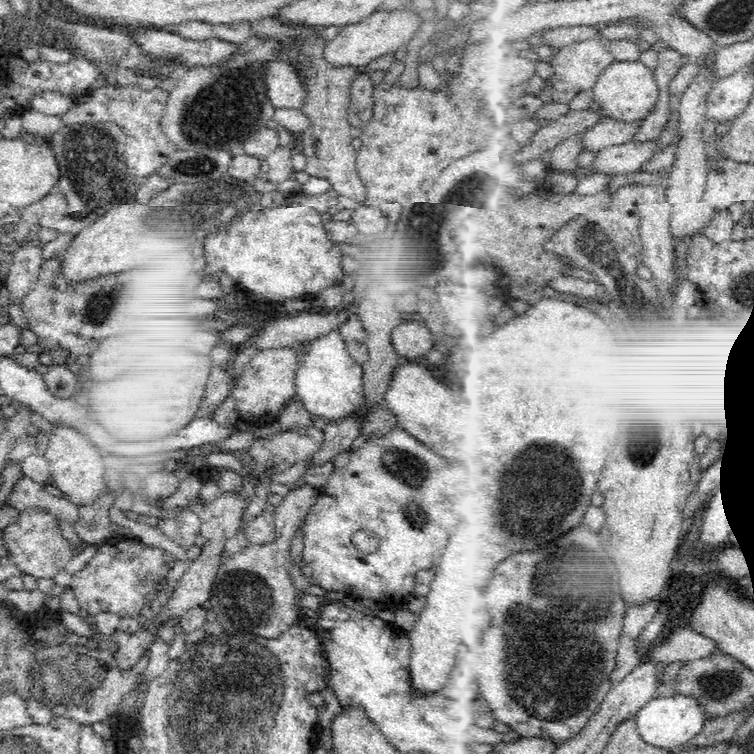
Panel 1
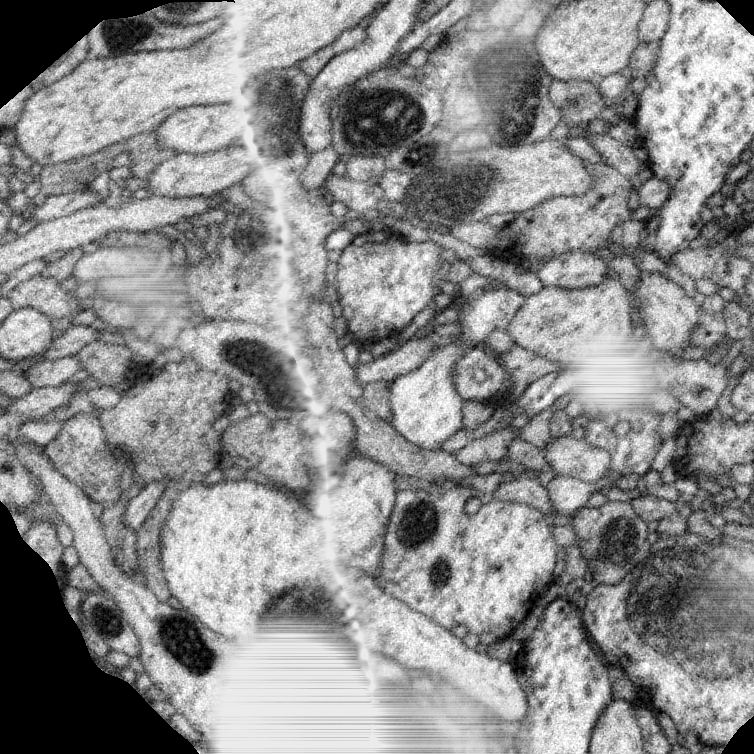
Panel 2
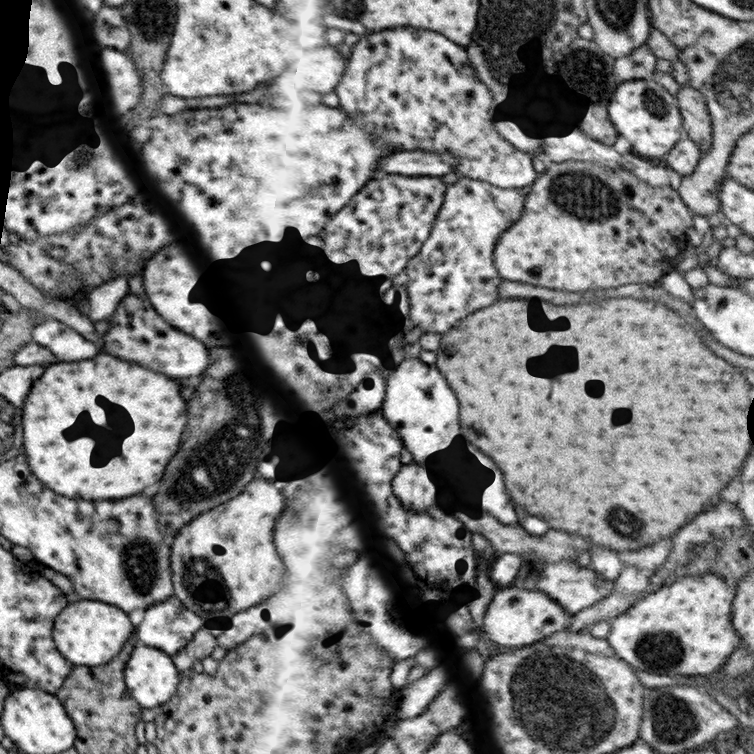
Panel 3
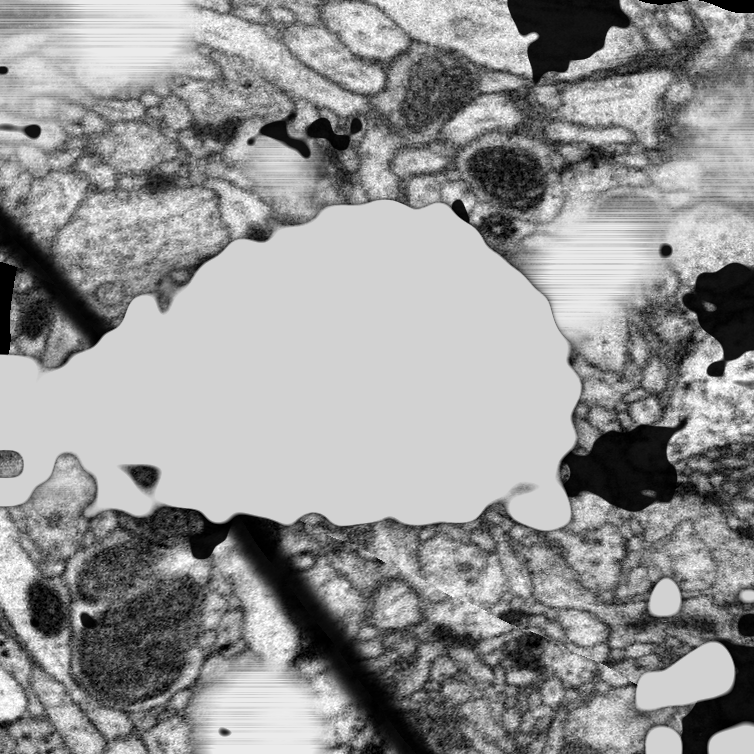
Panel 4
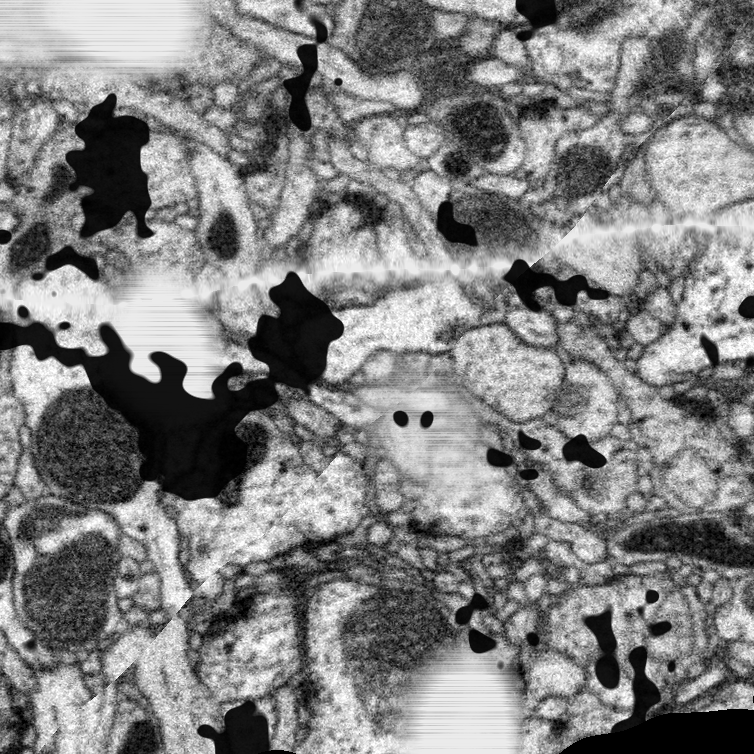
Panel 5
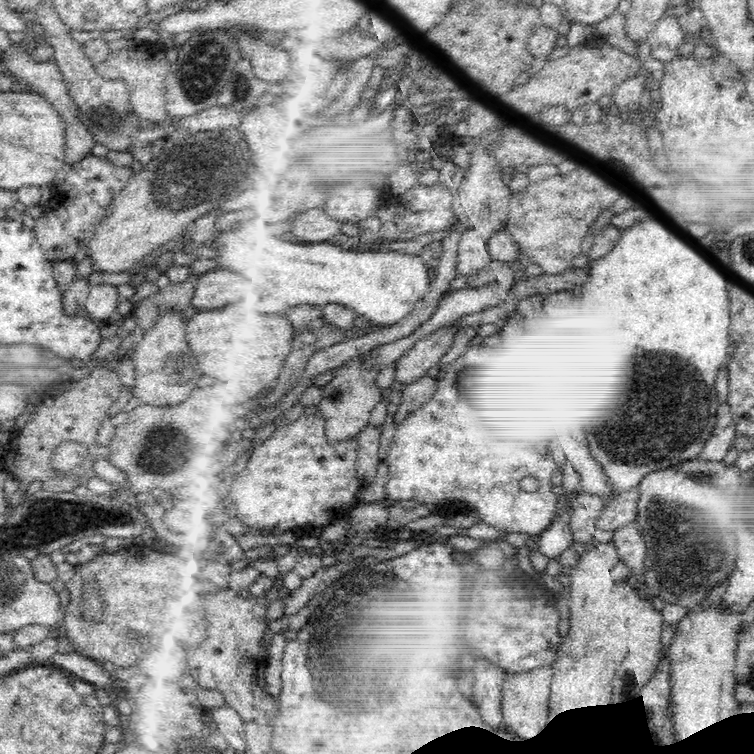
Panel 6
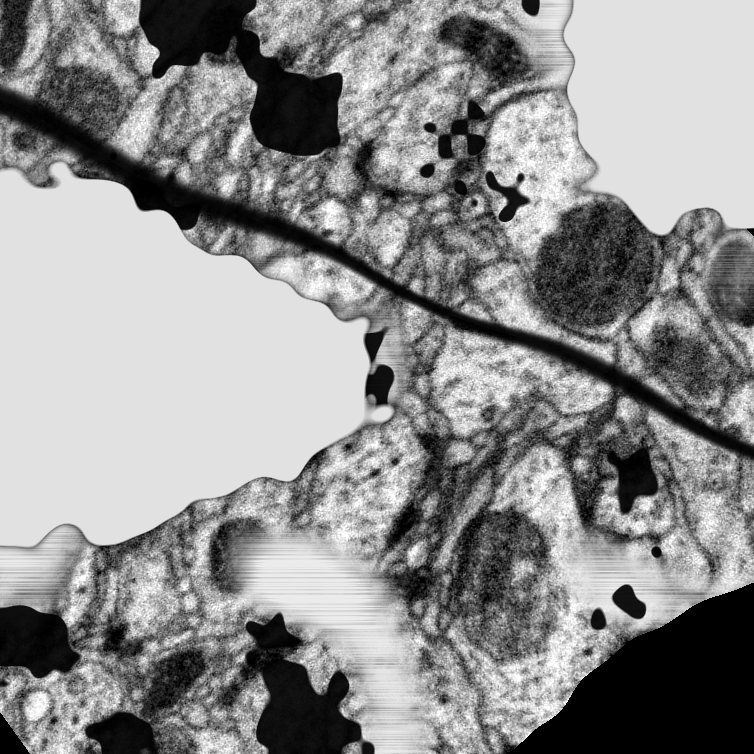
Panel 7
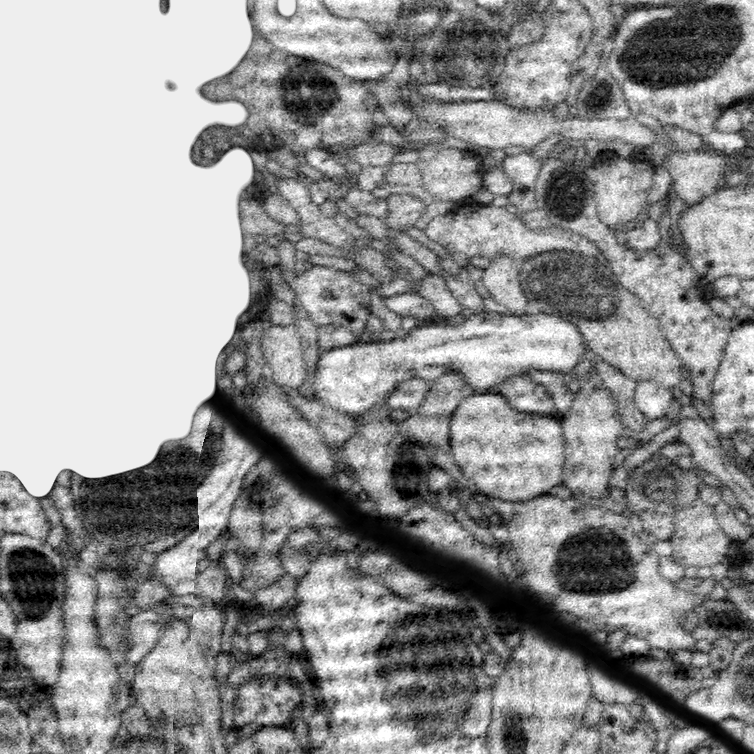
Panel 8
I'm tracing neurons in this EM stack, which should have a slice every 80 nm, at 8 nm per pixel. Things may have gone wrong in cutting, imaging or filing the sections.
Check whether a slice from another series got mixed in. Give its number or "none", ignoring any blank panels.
3

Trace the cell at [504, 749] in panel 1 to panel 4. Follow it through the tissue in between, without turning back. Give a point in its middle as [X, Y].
[39, 608]

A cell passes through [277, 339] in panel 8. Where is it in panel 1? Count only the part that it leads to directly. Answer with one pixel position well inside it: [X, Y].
[410, 339]

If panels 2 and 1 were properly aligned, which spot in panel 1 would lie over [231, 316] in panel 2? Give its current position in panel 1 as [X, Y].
[445, 165]

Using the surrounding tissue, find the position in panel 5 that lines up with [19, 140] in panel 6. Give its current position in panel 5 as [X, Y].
[693, 160]

